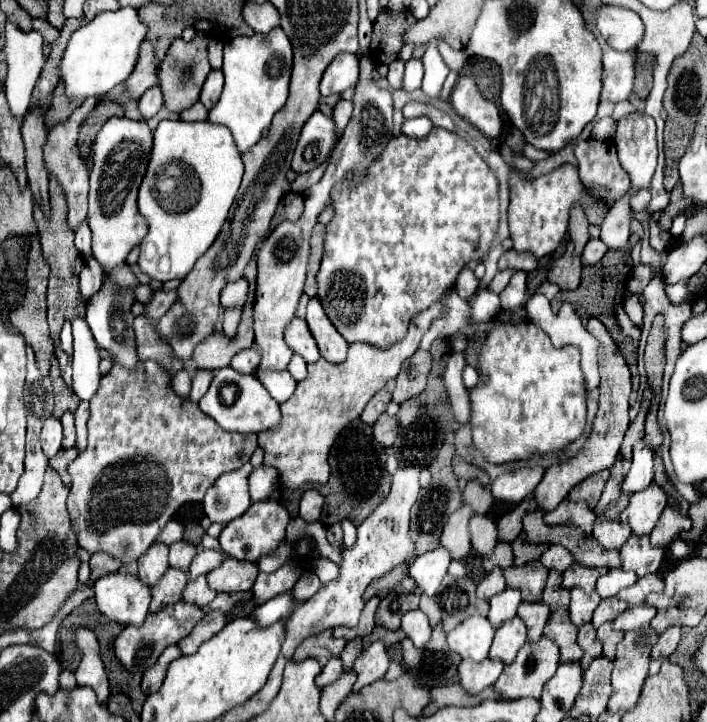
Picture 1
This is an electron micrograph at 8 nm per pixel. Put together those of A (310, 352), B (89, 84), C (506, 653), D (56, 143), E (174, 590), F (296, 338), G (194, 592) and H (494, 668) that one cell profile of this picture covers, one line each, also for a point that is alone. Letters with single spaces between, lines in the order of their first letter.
A F
B
C
D
E
G
H

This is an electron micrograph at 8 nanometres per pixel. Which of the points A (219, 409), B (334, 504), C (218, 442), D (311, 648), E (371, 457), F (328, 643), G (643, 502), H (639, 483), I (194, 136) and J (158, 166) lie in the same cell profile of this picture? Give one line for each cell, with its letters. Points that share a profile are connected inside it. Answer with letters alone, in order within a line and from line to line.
A
B E
C
D F
G
H
I J

